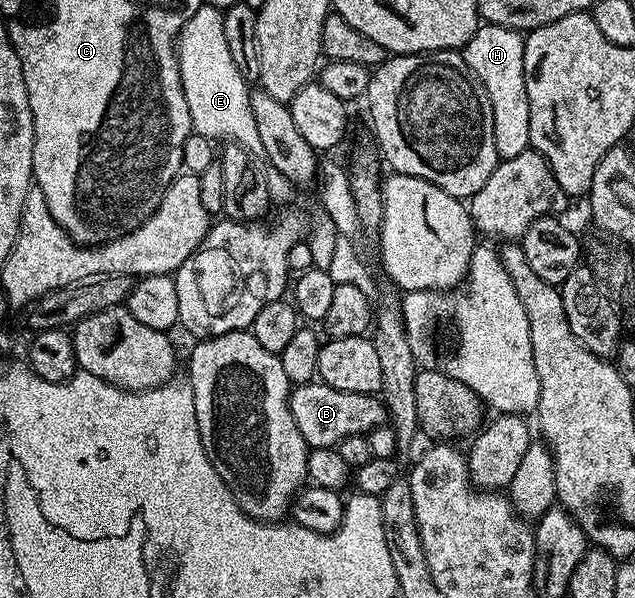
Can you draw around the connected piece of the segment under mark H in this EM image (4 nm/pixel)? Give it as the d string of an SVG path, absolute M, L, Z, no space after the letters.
M486 23L480 24L479 30L474 33L469 39L469 43L463 46L461 50L465 63L470 69L475 72L477 79L485 87L485 91L489 95L489 103L493 107L493 135L497 139L497 151L500 158L512 157L513 155L521 155L521 151L525 151L531 143L529 139L529 99L527 98L527 92L525 91L525 37L520 30L510 29L509 27L501 27L500 25L489 25Z

